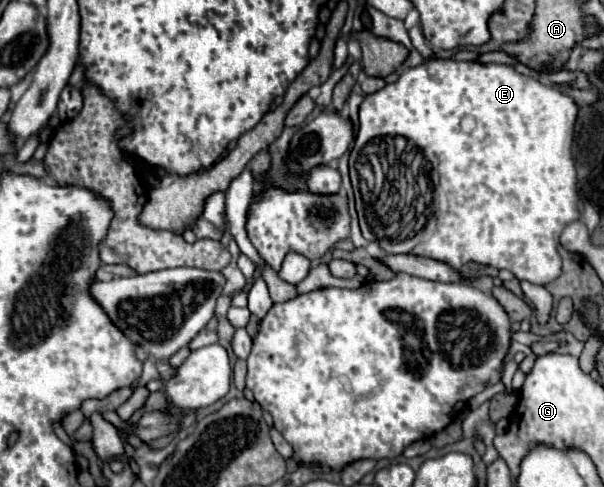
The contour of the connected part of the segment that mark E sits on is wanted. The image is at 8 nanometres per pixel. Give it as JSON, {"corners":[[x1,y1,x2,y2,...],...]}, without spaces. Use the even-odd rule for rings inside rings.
{"corners":[[434,59,434,61,424,61,418,67,410,67,410,69,402,71,398,81,388,83,384,89,376,91,372,95,366,95,360,105,360,111,358,111,360,127,358,127,358,133,354,139,354,147,350,151,350,179,352,179,352,187,354,187,356,213,358,213,358,223,360,223,362,235,368,241,376,241,386,253,410,253,410,255,418,255,418,257,428,257,434,261,442,261,456,271,460,271,462,265,474,261,474,263,490,265,496,269,508,269,520,281,530,281,534,285,546,285,546,283,554,281,562,269,562,261,556,251,558,237,568,223,578,219,578,207,576,207,576,203,578,203,576,181,578,179,576,179,576,169,574,169,574,161,572,161,572,153,570,153,574,121,576,121,576,103,570,97,556,91,552,85,546,85,546,83,540,83,536,79,516,73,514,67,510,67,510,65],[420,155,428,163,430,163,430,155,436,157,440,195,434,193,432,185,418,185,418,157]]}

